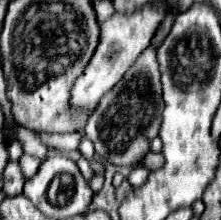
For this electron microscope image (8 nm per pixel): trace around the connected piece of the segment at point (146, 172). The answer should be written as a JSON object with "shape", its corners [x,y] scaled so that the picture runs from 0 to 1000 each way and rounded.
{"shape":[[[611,759],[575,814],[584,814],[584,832],[602,850],[638,850],[665,823],[674,795],[683,795],[683,768],[665,768],[665,759]]]}

